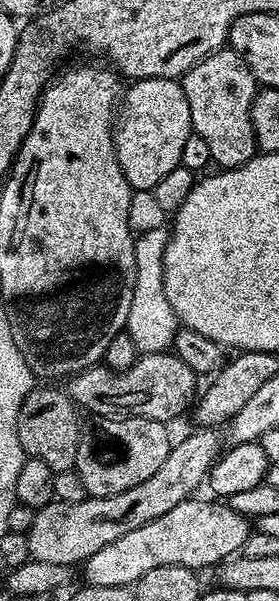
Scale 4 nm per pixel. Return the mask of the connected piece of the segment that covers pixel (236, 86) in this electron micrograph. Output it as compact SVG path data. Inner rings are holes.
M230 46L219 48L201 62L197 62L197 66L189 69L181 78L181 83L185 90L185 102L189 102L192 133L200 136L209 145L211 160L217 162L220 169L226 170L241 166L253 159L257 154L257 145L251 121L251 107L255 101L257 81L250 66L243 61L242 56Z

